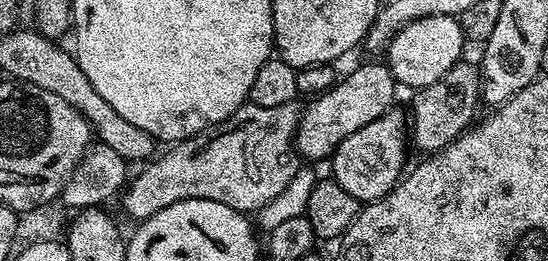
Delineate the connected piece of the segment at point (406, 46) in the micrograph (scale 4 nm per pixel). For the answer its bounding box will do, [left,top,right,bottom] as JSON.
[386,16,466,90]

